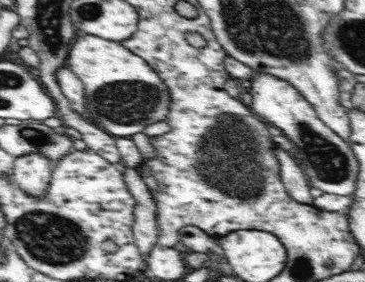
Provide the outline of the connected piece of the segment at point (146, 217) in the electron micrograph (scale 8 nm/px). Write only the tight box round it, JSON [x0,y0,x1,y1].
[123,168,158,261]

